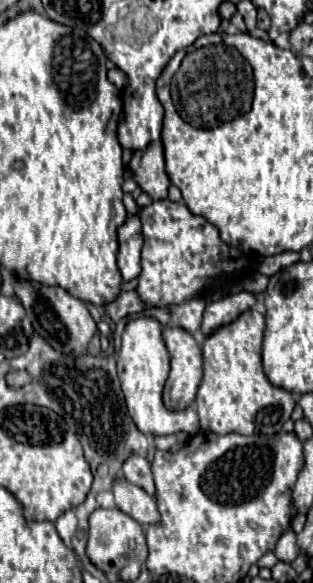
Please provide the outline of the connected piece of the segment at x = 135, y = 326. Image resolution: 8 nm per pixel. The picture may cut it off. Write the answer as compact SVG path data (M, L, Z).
M136 318L128 322L122 334L122 348L118 354L118 378L122 384L130 418L134 420L136 428L148 436L168 436L178 432L194 436L200 432L196 410L194 408L168 410L162 402L162 390L168 372L170 372L170 358L162 340L162 326L152 318Z

